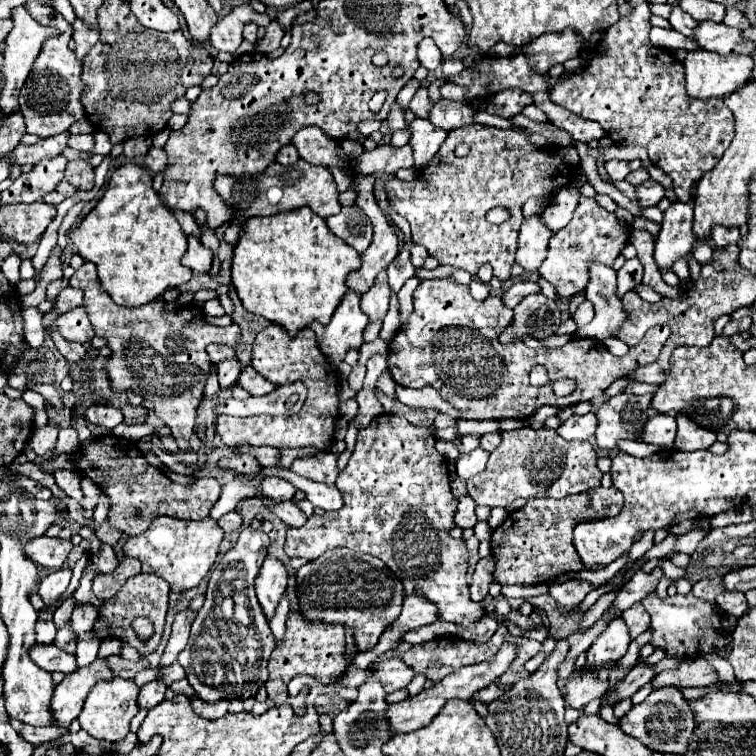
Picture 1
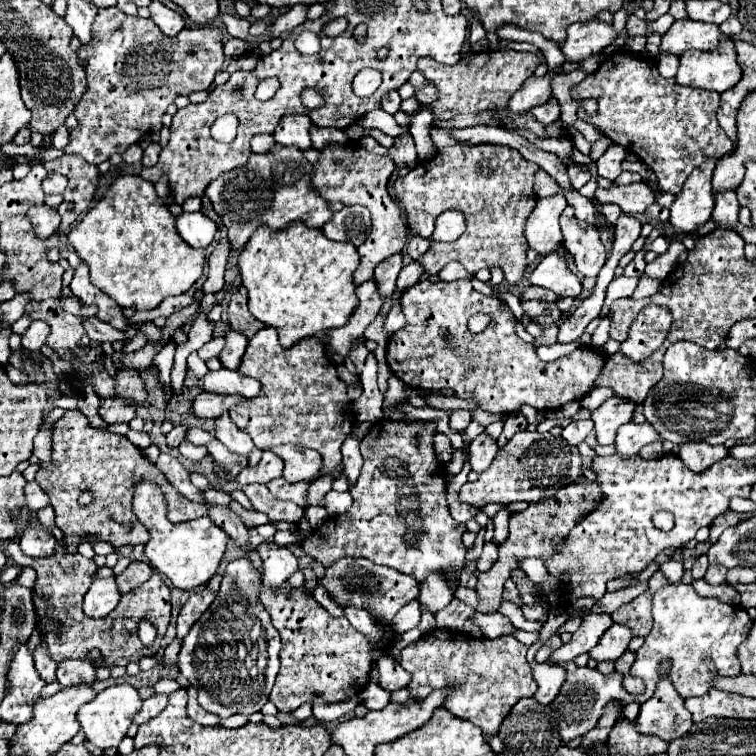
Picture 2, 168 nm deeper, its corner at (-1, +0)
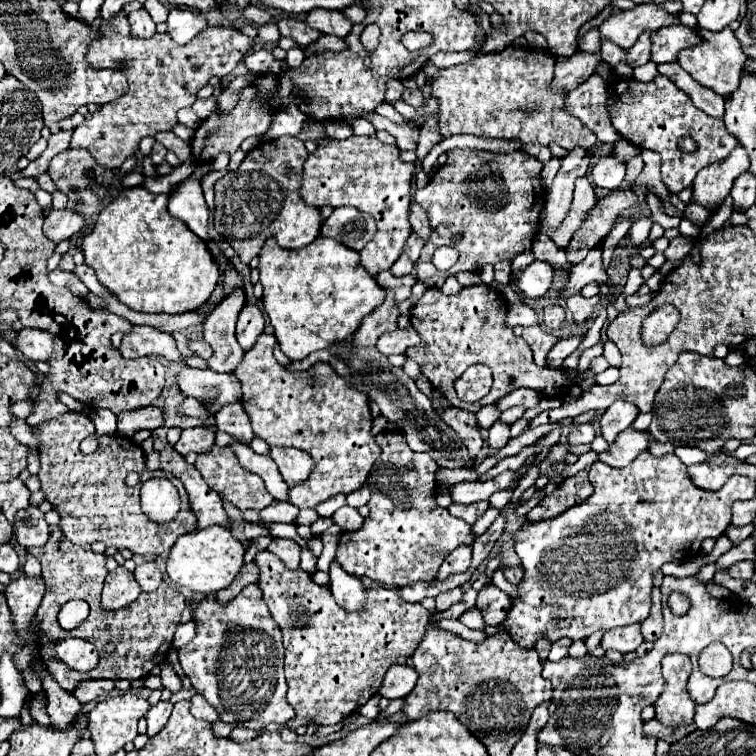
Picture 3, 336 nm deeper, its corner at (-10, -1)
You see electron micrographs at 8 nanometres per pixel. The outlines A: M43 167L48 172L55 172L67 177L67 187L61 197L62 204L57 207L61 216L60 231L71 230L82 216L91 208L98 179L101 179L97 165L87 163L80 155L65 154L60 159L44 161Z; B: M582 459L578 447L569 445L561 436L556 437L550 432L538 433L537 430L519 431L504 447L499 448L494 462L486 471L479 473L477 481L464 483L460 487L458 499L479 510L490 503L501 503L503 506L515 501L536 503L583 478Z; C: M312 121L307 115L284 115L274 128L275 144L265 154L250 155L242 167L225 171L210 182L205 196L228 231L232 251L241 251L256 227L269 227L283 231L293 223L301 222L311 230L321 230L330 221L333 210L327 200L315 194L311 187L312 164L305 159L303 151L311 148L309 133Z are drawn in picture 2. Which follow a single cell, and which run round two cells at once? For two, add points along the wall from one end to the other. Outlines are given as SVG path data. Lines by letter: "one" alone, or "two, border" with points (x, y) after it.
A: one
B: one
C: two, border (275, 143), (279, 142), (283, 145), (293, 143), (302, 151)

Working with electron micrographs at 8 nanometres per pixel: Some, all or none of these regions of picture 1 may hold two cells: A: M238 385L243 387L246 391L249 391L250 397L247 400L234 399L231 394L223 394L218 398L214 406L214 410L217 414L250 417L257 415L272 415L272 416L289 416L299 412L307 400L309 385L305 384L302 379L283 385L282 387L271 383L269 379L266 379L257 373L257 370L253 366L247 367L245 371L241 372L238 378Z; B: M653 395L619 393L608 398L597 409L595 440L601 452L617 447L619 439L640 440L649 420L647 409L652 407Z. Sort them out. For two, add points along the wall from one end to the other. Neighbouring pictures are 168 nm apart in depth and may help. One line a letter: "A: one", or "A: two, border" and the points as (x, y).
A: two, border (278, 386), (269, 394), (250, 396)
B: one

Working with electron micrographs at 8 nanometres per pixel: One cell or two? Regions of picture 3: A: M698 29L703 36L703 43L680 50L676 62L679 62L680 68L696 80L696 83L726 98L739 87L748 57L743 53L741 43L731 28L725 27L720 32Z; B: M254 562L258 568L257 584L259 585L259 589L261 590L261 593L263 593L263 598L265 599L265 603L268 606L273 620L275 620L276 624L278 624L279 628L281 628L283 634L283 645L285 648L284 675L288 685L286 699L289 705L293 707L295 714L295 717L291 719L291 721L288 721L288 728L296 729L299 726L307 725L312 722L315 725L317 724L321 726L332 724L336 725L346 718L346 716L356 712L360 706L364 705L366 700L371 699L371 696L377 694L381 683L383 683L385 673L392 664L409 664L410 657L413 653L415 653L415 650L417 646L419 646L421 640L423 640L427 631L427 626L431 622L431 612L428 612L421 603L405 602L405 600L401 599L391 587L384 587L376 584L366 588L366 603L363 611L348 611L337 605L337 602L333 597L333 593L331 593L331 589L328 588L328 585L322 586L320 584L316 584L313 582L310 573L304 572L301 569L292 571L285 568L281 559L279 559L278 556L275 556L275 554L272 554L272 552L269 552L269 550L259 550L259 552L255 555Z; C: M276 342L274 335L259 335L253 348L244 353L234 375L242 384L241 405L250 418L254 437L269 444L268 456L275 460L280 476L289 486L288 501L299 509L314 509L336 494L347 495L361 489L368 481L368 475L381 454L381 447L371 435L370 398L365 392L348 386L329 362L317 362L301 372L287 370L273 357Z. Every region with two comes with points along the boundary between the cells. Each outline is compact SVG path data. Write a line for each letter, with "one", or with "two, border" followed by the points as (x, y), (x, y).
A: one
B: one
C: two, border (270, 447), (298, 447), (314, 460), (314, 468), (309, 477), (302, 483), (289, 487)

